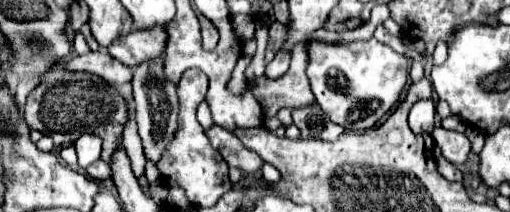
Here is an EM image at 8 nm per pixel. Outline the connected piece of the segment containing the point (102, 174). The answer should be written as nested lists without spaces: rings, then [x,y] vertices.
[[[97,159],[93,165],[87,167],[87,175],[95,181],[105,181],[111,177],[111,167],[103,159]]]

